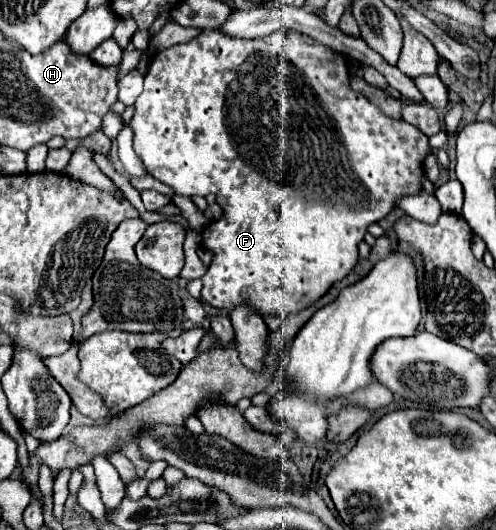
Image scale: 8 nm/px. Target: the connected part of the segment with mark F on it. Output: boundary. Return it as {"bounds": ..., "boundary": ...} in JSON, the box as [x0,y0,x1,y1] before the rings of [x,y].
{"bounds":[128,28,430,318],"boundary":[[[280,28],[264,38],[254,40],[228,38],[224,34],[218,34],[216,30],[204,30],[190,42],[166,48],[152,58],[144,76],[144,90],[134,106],[136,114],[128,122],[128,126],[134,132],[134,152],[144,162],[146,170],[156,180],[174,188],[174,192],[180,196],[206,197],[214,194],[216,202],[224,210],[222,218],[218,222],[210,222],[202,232],[202,244],[214,252],[212,264],[202,276],[202,298],[214,308],[232,310],[240,302],[246,302],[260,314],[280,314],[282,318],[308,308],[320,296],[324,296],[334,282],[340,282],[354,268],[354,264],[358,262],[358,244],[364,240],[366,228],[382,220],[394,208],[394,200],[398,196],[416,194],[422,190],[422,160],[430,152],[428,138],[416,126],[404,120],[388,118],[366,96],[354,92],[350,88],[348,60],[344,54],[296,30]]]}

